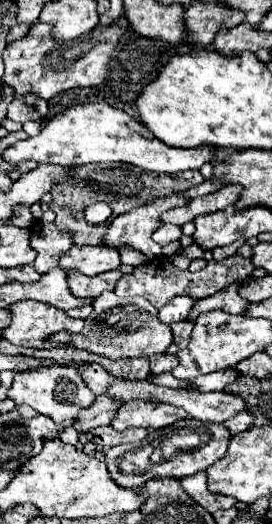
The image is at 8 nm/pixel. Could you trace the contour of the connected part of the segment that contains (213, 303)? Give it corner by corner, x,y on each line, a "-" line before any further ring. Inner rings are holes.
237,282
235,286
227,286
227,288
221,290
219,294
213,294
213,296
209,296
209,298
197,300
187,320
193,322
199,314
211,312
211,310
227,310
229,314
243,314
249,302
245,302
245,300
237,294
239,286
241,286
241,282

